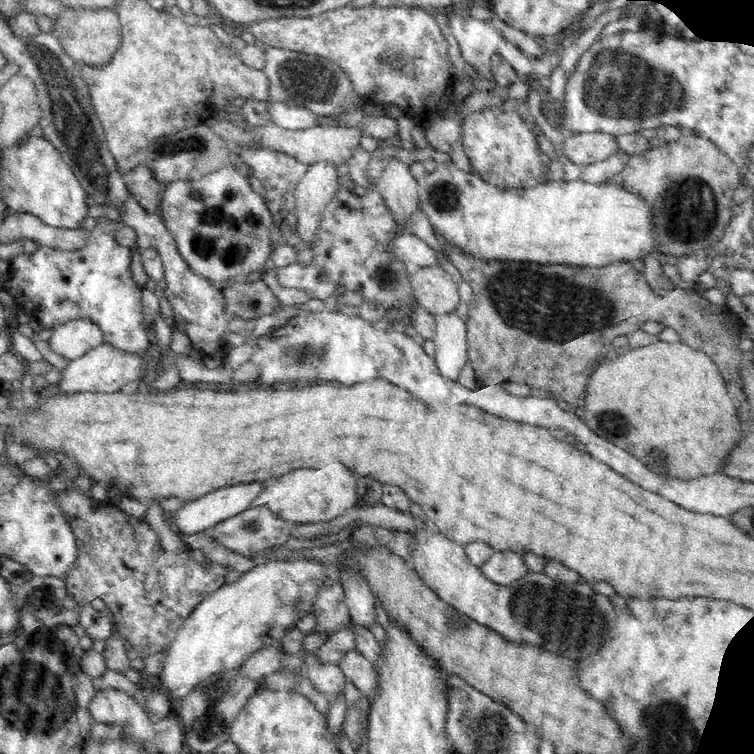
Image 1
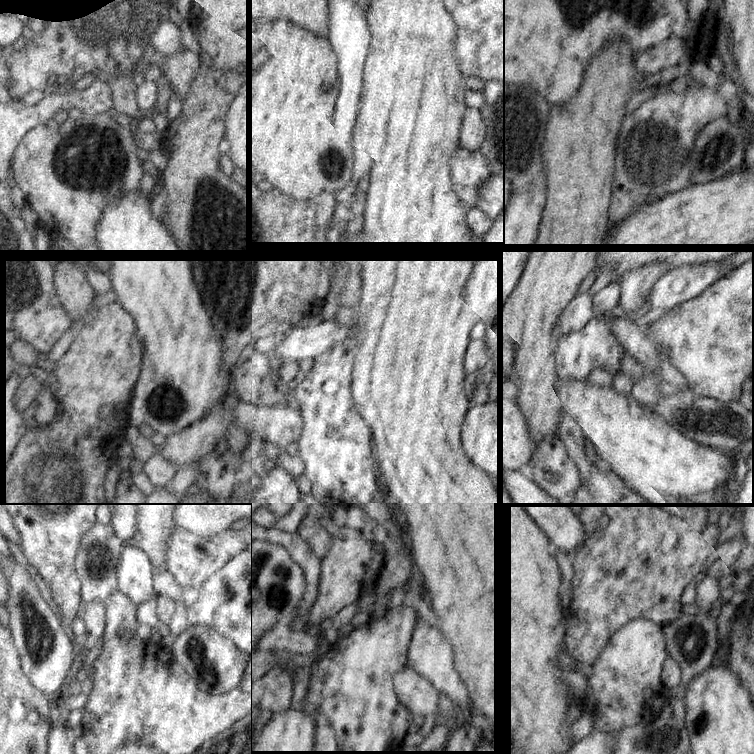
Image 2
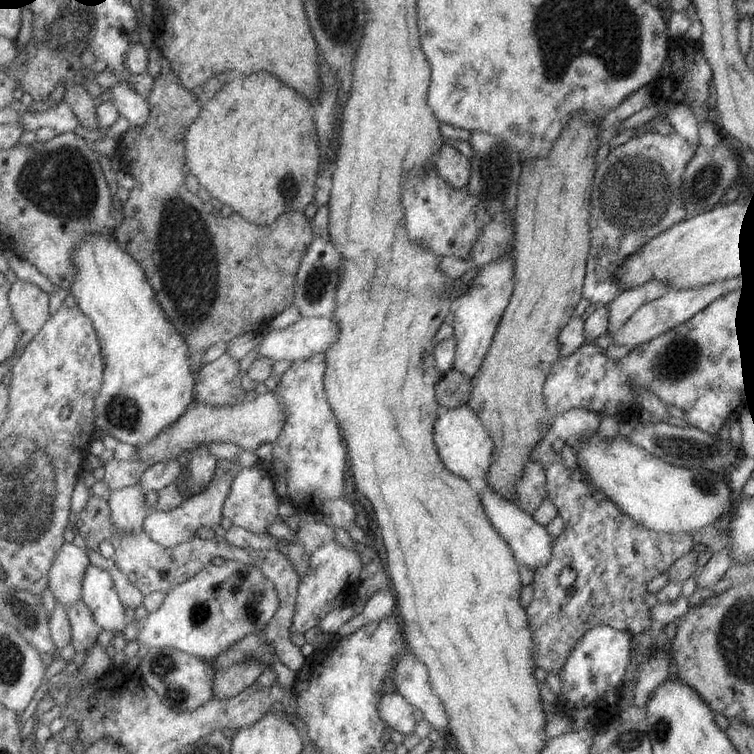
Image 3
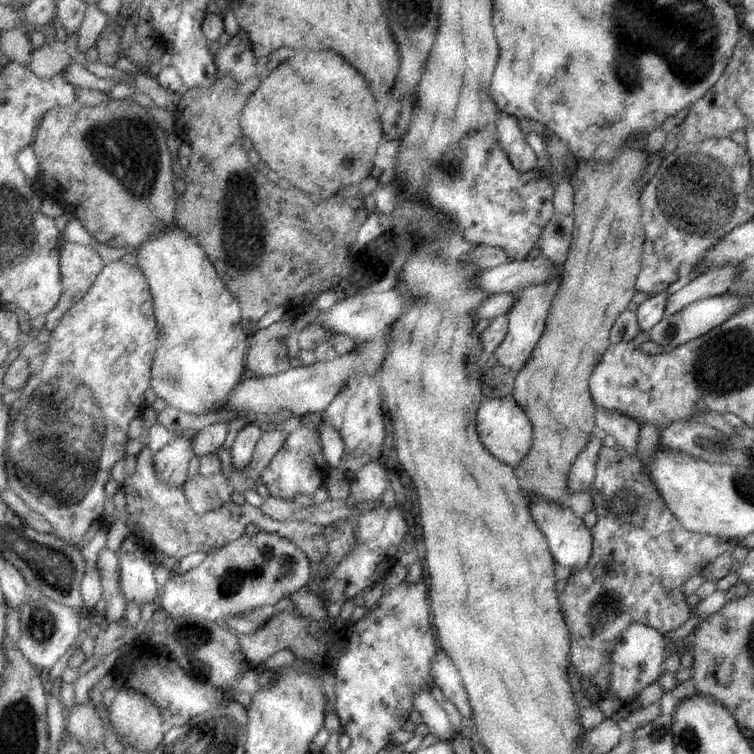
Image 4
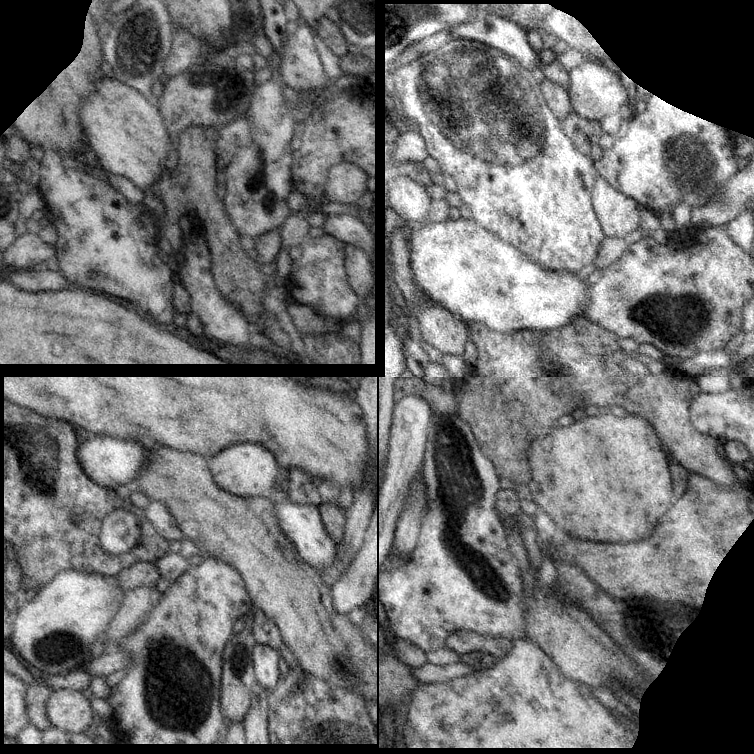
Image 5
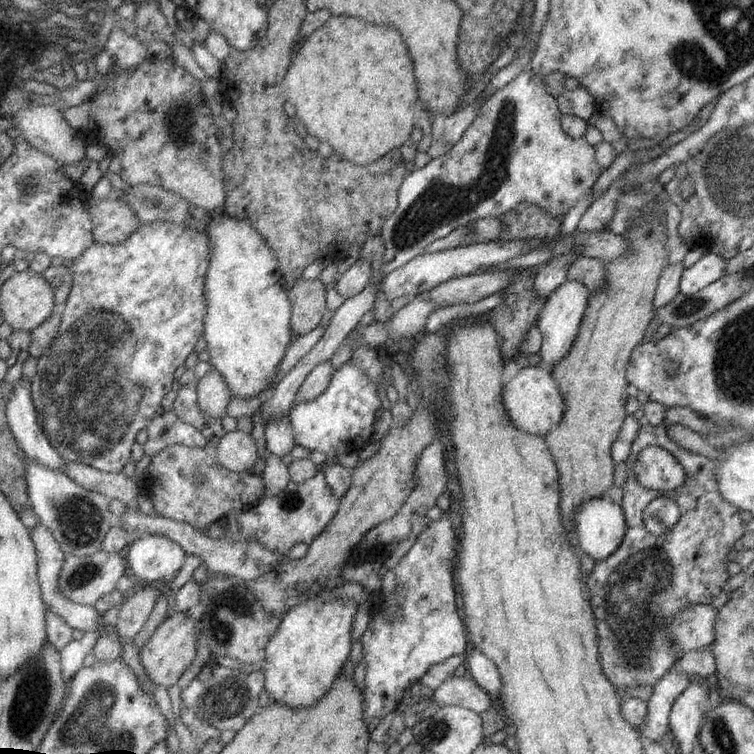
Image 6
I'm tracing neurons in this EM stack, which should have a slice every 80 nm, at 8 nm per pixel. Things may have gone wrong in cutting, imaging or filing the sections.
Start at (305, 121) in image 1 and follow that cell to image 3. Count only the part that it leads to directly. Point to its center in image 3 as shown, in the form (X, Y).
(99, 593)

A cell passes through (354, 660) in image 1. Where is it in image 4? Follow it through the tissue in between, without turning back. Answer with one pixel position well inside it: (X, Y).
(715, 282)

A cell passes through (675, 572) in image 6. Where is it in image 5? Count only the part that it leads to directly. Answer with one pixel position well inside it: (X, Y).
(46, 506)

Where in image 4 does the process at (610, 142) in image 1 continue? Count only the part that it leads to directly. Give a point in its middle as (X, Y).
(80, 264)

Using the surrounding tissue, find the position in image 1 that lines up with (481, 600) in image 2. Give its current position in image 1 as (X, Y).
(133, 431)

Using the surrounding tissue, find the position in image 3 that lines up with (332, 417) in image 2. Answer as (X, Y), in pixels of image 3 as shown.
(303, 420)

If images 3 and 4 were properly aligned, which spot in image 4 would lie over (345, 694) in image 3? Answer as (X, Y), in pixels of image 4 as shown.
(372, 671)

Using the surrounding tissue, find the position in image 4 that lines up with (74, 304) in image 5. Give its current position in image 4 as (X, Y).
(456, 657)

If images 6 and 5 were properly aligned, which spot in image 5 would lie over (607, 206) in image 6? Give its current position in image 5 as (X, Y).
(371, 627)

